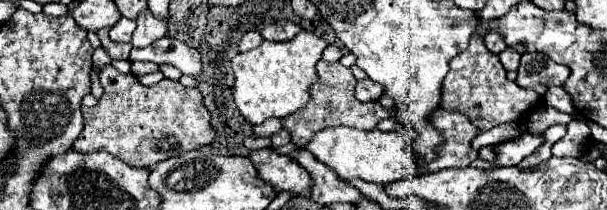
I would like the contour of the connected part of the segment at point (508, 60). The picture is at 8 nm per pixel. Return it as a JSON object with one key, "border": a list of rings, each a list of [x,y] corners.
{"border":[[[508,47],[498,57],[500,57],[500,63],[504,65],[506,71],[516,71],[518,69],[518,63],[520,63],[520,53],[518,51],[514,51],[514,49]]]}

